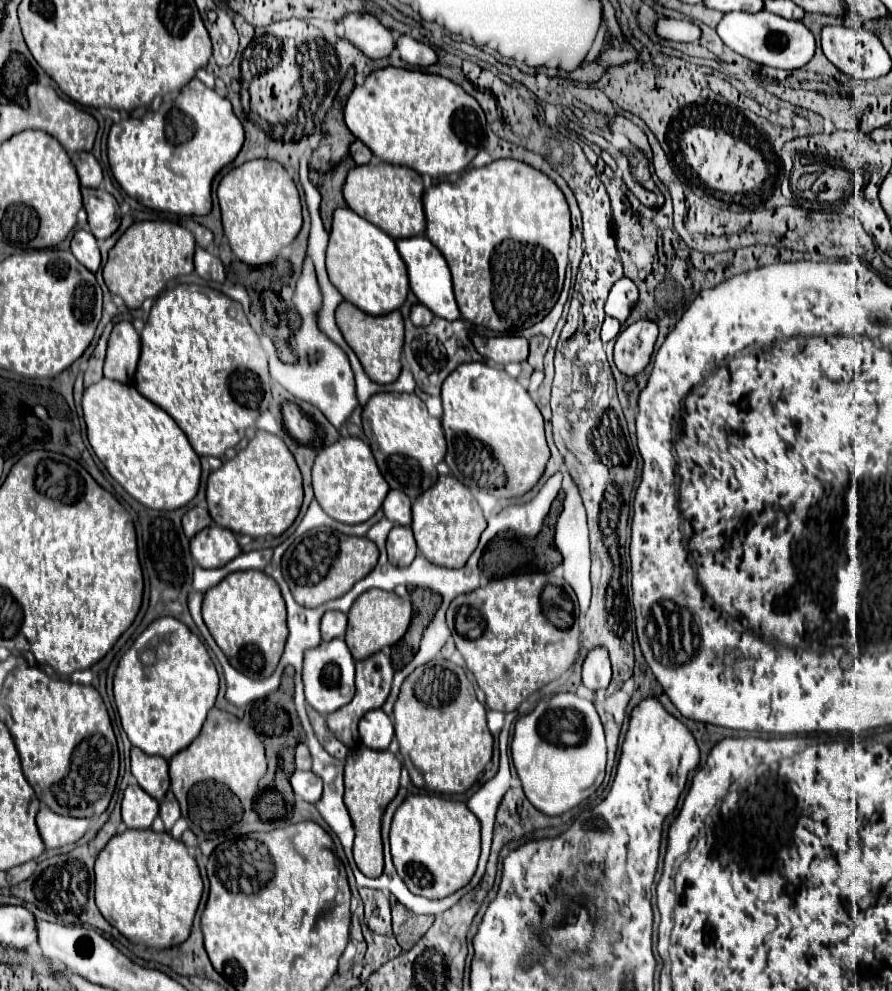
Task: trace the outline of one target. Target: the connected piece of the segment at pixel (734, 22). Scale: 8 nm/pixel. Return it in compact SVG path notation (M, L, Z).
M770 11L760 13L728 13L716 27L720 39L736 53L748 57L754 63L776 67L776 69L800 69L812 57L816 49L814 35L800 23L778 17Z

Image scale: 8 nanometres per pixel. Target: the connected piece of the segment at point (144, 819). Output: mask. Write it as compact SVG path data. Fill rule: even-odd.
M128 785L122 799L122 819L128 829L150 829L158 815L158 801L140 785Z

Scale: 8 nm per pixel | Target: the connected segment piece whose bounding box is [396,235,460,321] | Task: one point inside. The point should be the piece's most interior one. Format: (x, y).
(430, 280)

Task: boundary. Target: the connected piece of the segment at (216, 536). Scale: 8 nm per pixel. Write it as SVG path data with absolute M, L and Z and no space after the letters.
M212 525L202 529L190 543L192 557L204 569L224 567L228 561L242 553L236 535L224 527Z

